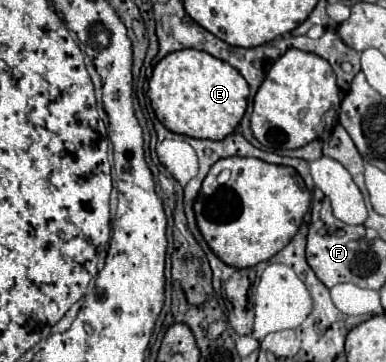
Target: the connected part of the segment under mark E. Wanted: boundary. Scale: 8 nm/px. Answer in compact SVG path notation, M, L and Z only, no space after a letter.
M181 49L163 57L149 81L149 99L157 119L173 133L193 139L221 141L235 131L247 109L249 85L229 63L197 49Z

